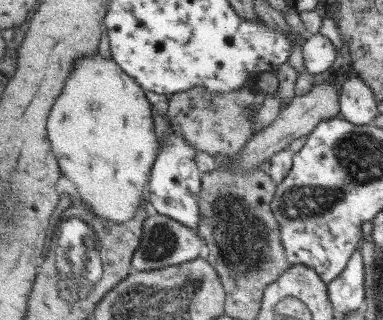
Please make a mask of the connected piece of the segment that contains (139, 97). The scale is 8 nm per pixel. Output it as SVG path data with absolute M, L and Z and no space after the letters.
M102 54L88 55L82 57L70 71L69 78L66 79L64 92L56 99L54 106L51 108L48 120L49 139L53 145L54 152L58 156L58 162L62 167L63 176L68 176L72 182L76 182L76 188L80 192L80 200L88 203L91 209L95 210L97 215L103 219L120 224L129 222L137 212L140 211L141 204L146 203L148 198L148 182L153 166L157 162L157 156L160 152L161 142L158 140L155 120L153 119L153 105L148 102L146 92L143 86L132 78L114 59L106 58Z

